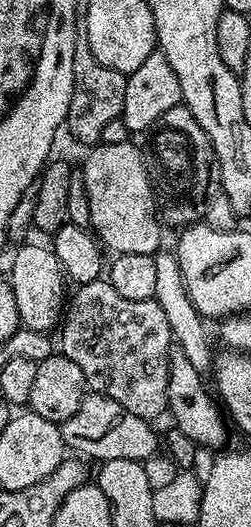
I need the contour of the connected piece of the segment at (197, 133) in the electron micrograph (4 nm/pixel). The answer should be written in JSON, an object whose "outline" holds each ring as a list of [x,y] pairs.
{"outline":[[[182,104],[163,112],[148,138],[147,165],[162,223],[176,228],[200,223],[217,182],[217,157],[207,132],[199,128],[195,116]]]}

